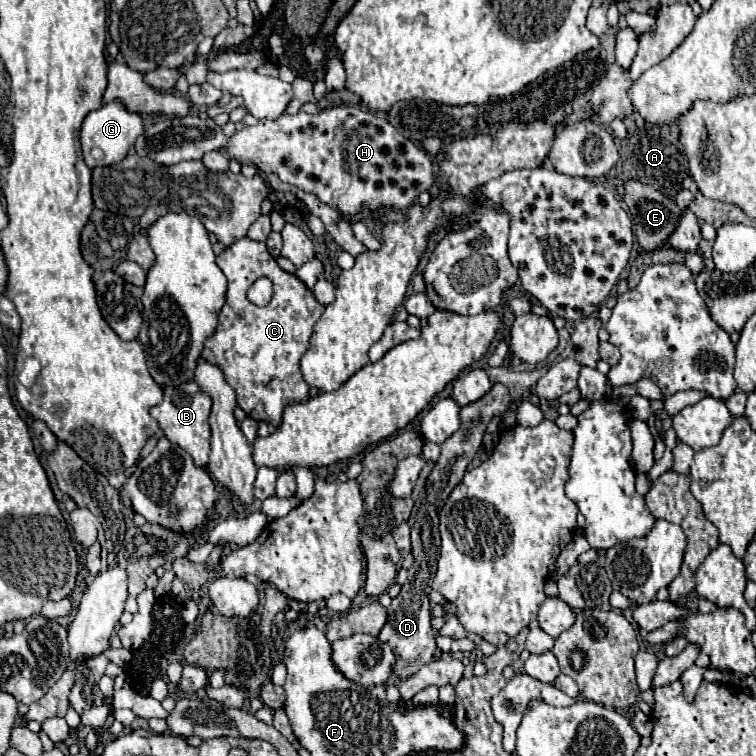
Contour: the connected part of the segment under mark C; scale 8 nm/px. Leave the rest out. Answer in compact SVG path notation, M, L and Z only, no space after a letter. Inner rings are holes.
M245 236L245 238L237 240L235 244L227 246L227 250L217 256L217 266L225 272L225 276L229 280L227 300L219 314L219 326L217 326L215 334L207 340L201 358L207 360L209 364L221 368L227 384L237 394L237 404L245 410L247 416L251 416L257 422L273 424L277 428L281 424L281 416L287 406L309 400L309 384L305 382L305 378L299 370L299 360L309 348L313 326L321 318L325 306L315 300L311 290L295 274L289 274L279 268L277 260L267 252L265 242L255 242ZM261 276L267 276L273 282L273 298L267 306L255 306L247 300L249 286Z

